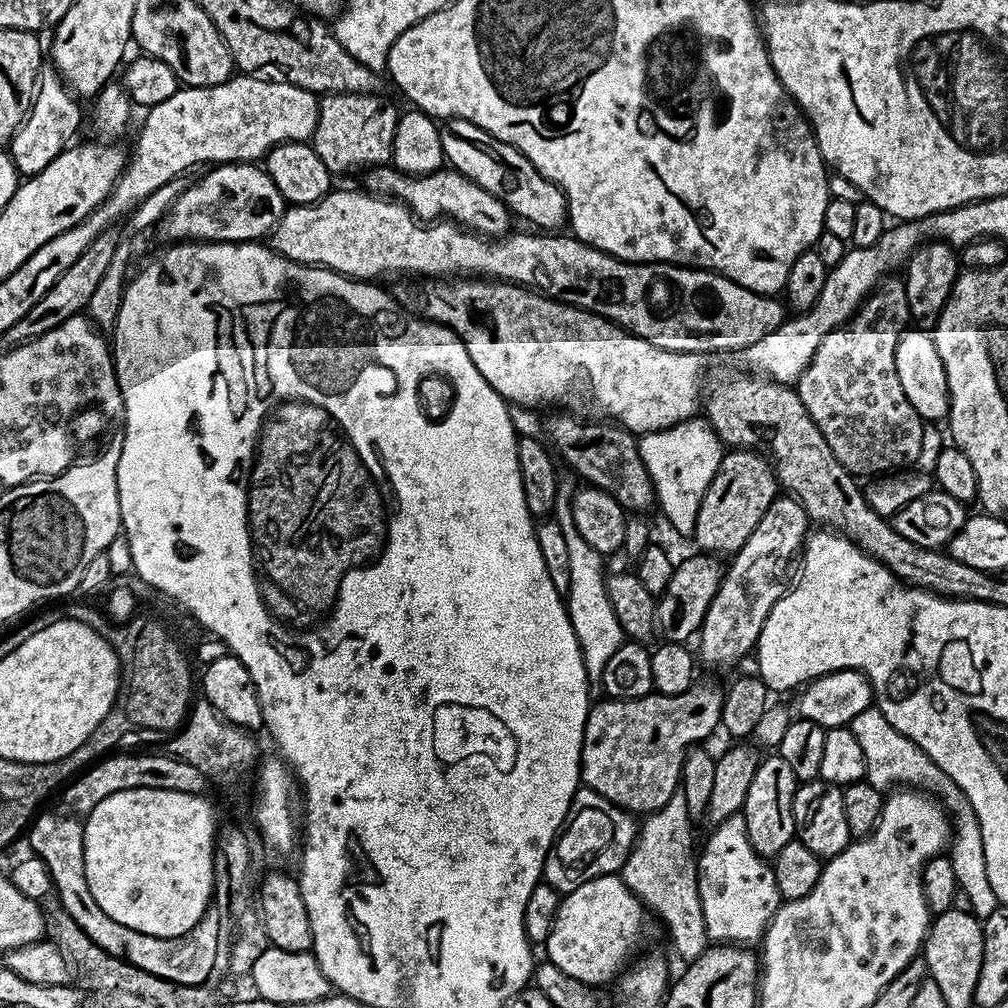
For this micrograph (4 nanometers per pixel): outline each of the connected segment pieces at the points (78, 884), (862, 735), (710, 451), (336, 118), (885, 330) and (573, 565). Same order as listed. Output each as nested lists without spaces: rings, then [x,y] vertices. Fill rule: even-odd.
[[[40,838],[32,840],[34,850],[42,850],[40,861],[50,870],[50,878],[55,899],[60,899],[63,915],[70,917],[85,934],[104,952],[117,956],[132,964],[146,974],[156,975],[160,979],[185,984],[188,987],[207,985],[211,981],[214,958],[217,957],[219,914],[216,910],[205,912],[194,927],[186,934],[174,938],[158,938],[150,934],[142,934],[138,930],[130,930],[130,926],[122,926],[122,922],[114,922],[98,902],[94,902],[94,894],[90,894],[90,886],[86,886],[86,870],[84,869],[84,852],[70,850],[62,854],[54,854],[46,846],[40,846]]]
[[[873,706],[862,710],[862,714],[858,714],[858,718],[852,720],[850,727],[854,738],[858,738],[858,742],[862,745],[862,754],[866,754],[864,774],[869,784],[873,784],[881,790],[892,790],[897,786],[915,786],[920,790],[940,792],[936,794],[945,809],[954,817],[950,859],[954,866],[959,891],[962,893],[963,899],[964,896],[968,899],[967,907],[973,916],[983,918],[994,914],[998,901],[994,889],[990,886],[990,878],[986,878],[986,854],[982,846],[982,830],[978,826],[970,802],[960,792],[960,787],[918,745],[910,742],[910,738],[898,734],[898,730],[894,730],[894,726],[890,726],[890,722],[886,722],[886,718],[880,713],[879,708]]]
[[[693,418],[661,432],[645,432],[639,437],[638,443],[642,462],[656,488],[659,507],[664,507],[665,518],[682,535],[691,537],[696,530],[696,515],[706,486],[710,486],[725,454],[720,437],[711,424]]]
[[[334,92],[320,100],[320,113],[311,146],[332,174],[348,172],[359,164],[384,166],[391,161],[398,108],[370,92]]]
[[[889,274],[868,293],[868,299],[861,304],[860,308],[845,324],[830,330],[830,334],[826,334],[826,338],[822,338],[822,343],[818,346],[818,350],[815,351],[814,358],[810,358],[810,366],[806,366],[806,370],[800,375],[799,381],[795,385],[796,392],[802,398],[802,406],[806,406],[814,426],[818,426],[818,430],[822,430],[822,434],[826,438],[826,446],[830,446],[834,458],[838,458],[838,462],[842,462],[842,466],[857,478],[863,478],[863,476],[876,478],[881,474],[892,474],[897,470],[911,469],[918,458],[918,450],[922,450],[922,430],[926,424],[925,421],[921,420],[918,410],[914,410],[914,406],[910,406],[906,394],[902,394],[902,382],[898,382],[898,370],[894,366],[894,354],[898,350],[900,335],[905,332],[909,324],[910,306],[906,302],[903,279],[899,275]]]
[[[568,482],[561,483],[560,495],[554,509],[562,526],[562,534],[566,534],[566,546],[570,546],[570,590],[566,593],[568,617],[574,626],[574,634],[580,643],[580,653],[584,659],[584,669],[588,675],[589,685],[602,685],[602,670],[606,670],[606,662],[610,662],[614,650],[625,643],[626,637],[622,626],[618,626],[618,618],[614,618],[614,606],[610,606],[608,597],[608,581],[601,553],[594,549],[578,534],[572,517],[574,488]]]

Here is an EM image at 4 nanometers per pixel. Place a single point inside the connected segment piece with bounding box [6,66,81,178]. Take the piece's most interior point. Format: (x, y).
(53, 118)

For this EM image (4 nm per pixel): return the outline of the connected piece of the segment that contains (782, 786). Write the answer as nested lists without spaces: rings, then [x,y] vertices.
[[[778,754],[761,759],[758,770],[754,774],[754,782],[750,782],[750,790],[746,794],[746,802],[742,809],[742,815],[746,822],[746,834],[750,838],[750,846],[759,856],[771,858],[776,855],[786,842],[790,842],[796,835],[794,826],[794,794],[798,787],[798,781],[794,770]]]

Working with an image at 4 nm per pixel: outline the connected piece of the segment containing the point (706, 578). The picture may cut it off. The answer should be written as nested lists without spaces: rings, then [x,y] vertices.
[[[695,554],[677,563],[672,570],[670,586],[656,600],[656,627],[669,644],[683,644],[691,641],[699,633],[702,622],[706,618],[706,610],[710,610],[710,602],[714,602],[714,594],[718,594],[718,586],[724,580],[725,569],[715,555]]]

